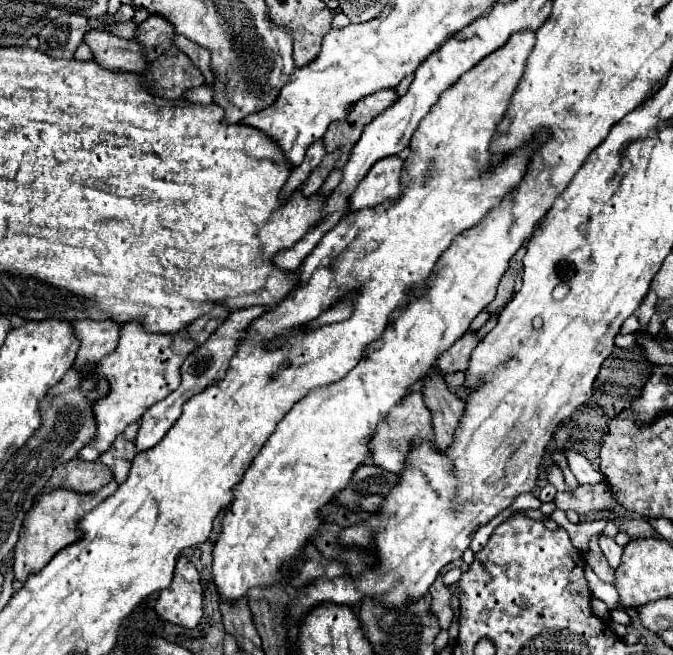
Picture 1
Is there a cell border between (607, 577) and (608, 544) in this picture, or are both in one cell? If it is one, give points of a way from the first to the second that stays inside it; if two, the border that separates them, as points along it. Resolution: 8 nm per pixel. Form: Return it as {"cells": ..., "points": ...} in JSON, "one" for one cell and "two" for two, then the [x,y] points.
{"cells":"two","points":[[597,536],[598,545],[600,546],[602,553],[606,556],[607,562],[610,564],[610,567],[615,570]]}

